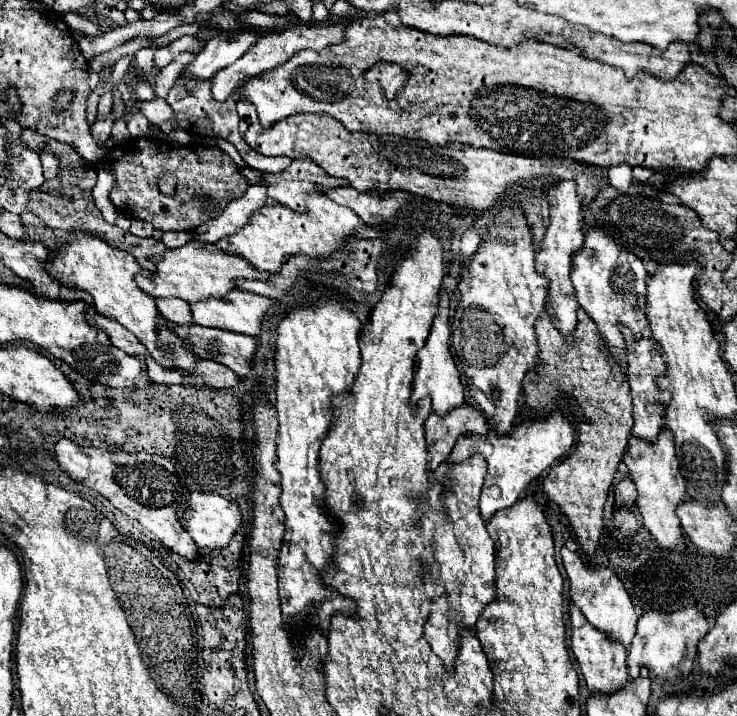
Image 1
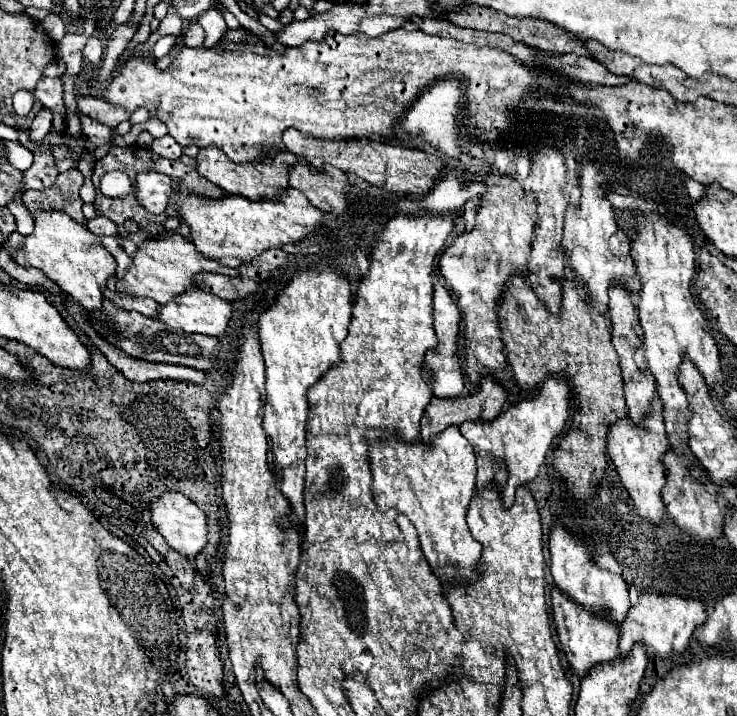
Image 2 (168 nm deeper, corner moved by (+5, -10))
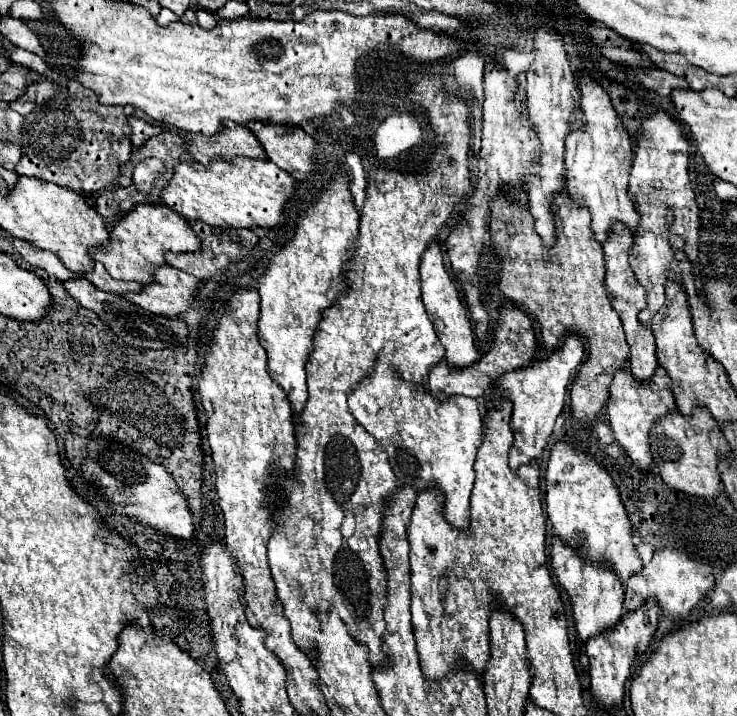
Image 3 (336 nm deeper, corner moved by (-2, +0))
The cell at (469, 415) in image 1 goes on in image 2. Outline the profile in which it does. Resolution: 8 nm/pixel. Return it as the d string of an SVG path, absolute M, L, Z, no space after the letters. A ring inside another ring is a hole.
M483 376L481 378L475 394L459 396L457 400L439 400L439 398L433 396L429 406L423 412L423 418L421 418L421 442L423 444L431 444L433 436L437 436L439 432L443 432L449 426L459 426L459 424L463 424L467 420L469 422L489 422L489 420L495 420L501 414L505 400L507 400L505 390L499 384L495 384L491 376Z

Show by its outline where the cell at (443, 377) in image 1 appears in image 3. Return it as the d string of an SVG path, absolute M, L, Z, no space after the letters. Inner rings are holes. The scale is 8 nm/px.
M432 242L432 246L422 254L422 262L420 262L420 276L422 276L422 302L426 306L428 318L434 324L434 330L446 350L446 360L452 366L464 368L474 364L480 354L474 342L474 334L472 334L472 326L470 326L470 318L468 312L458 296L458 290L452 282L452 278L446 272L444 260L442 260L442 252L440 252L440 244Z

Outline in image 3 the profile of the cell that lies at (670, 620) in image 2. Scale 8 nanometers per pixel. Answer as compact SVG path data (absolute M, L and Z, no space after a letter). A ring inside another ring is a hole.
M662 548L656 550L652 560L640 568L640 572L632 574L626 582L626 598L624 598L624 608L626 610L636 610L642 606L642 602L650 596L656 596L660 602L660 608L668 612L670 616L676 618L686 618L690 610L706 596L708 590L714 588L714 574L712 568L700 560L692 558L690 554L684 554L682 550L672 550L672 548Z

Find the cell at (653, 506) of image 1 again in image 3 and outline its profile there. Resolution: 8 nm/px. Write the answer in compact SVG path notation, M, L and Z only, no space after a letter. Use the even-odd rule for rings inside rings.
M628 366L614 374L614 380L610 384L608 420L610 420L610 426L614 430L616 440L628 452L628 456L634 460L634 464L638 464L640 468L650 468L652 466L650 442L648 442L650 428L652 428L656 418L660 418L660 416L668 414L672 408L676 408L676 402L674 402L668 372L664 368L656 368L652 378L648 378L648 382L640 382L640 384L630 374L632 372L628 370Z

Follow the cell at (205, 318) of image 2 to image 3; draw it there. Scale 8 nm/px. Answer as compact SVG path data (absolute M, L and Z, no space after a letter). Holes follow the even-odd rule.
M168 264L156 266L154 284L142 284L138 294L122 294L128 302L152 312L178 316L192 306L200 280Z

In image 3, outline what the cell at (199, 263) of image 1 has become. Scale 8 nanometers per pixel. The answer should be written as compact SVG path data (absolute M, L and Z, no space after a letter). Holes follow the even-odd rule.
M136 204L132 212L118 218L110 228L108 246L92 248L90 254L94 260L102 262L108 274L114 280L134 280L134 282L154 282L152 280L152 266L166 264L164 252L188 252L198 250L200 240L190 230L188 222L170 210L164 204Z

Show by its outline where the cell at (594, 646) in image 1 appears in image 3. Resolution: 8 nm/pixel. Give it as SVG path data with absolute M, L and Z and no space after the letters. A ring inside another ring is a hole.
M552 538L552 568L560 582L560 586L568 592L572 610L574 610L574 622L576 630L582 640L588 640L590 636L596 636L608 628L612 628L620 616L624 614L624 584L608 566L592 566L592 562L584 562L576 550L572 552L570 546L562 538Z

